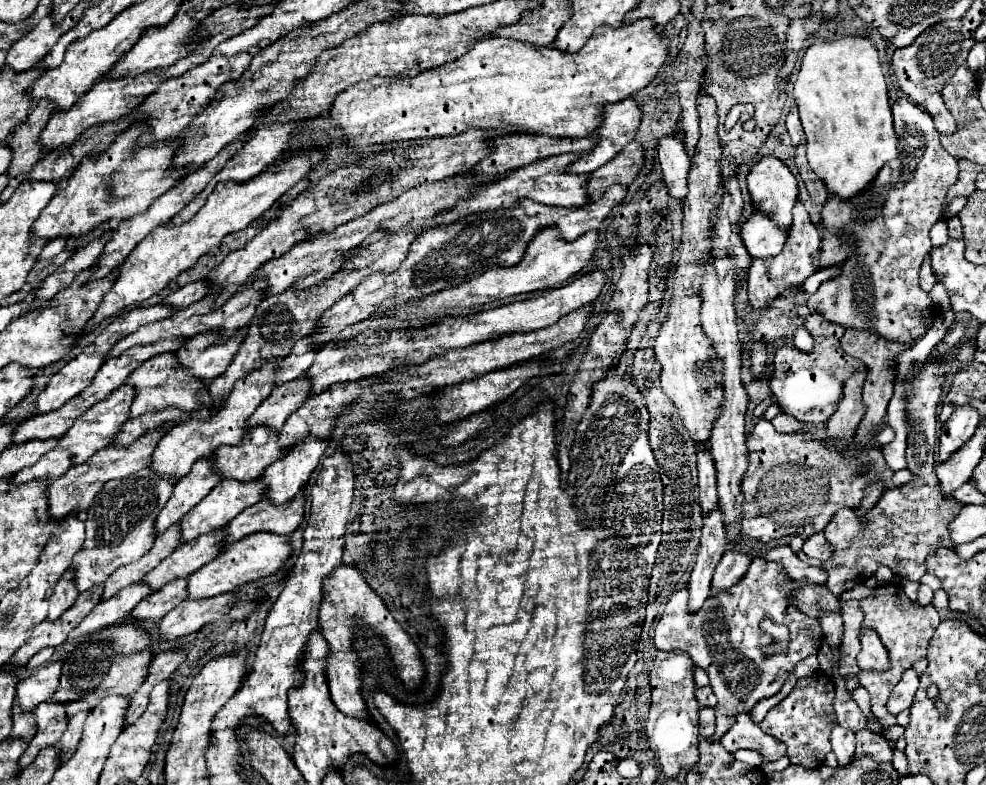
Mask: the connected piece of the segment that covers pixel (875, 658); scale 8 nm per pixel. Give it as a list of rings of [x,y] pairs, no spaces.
[[[864,629],[860,631],[860,643],[862,643],[862,649],[858,653],[858,667],[884,671],[890,661],[888,661],[886,647],[880,643],[880,637],[874,635],[872,629]]]

